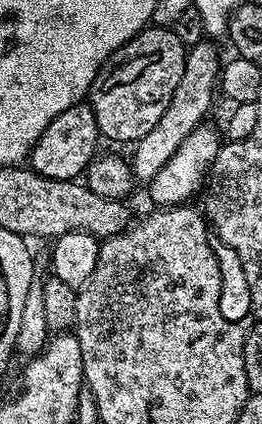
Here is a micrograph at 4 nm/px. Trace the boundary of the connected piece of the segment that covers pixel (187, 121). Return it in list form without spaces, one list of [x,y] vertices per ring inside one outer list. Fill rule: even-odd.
[[[205,38],[198,42],[194,47],[187,49],[184,57],[184,69],[182,78],[178,86],[174,89],[174,98],[170,106],[166,106],[162,118],[158,118],[158,126],[146,134],[146,138],[135,141],[131,149],[130,163],[132,165],[132,174],[137,181],[151,182],[154,174],[174,158],[178,146],[186,142],[186,138],[201,124],[209,119],[208,111],[212,108],[212,99],[218,96],[218,85],[220,82],[220,70],[222,67],[222,55],[215,48],[211,39]],[[136,148],[136,149],[135,149]],[[144,180],[144,181],[143,181]]]

